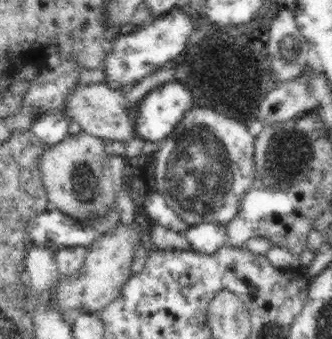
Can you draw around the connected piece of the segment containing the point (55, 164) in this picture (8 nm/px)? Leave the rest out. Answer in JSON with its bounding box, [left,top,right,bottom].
[37,131,110,220]

